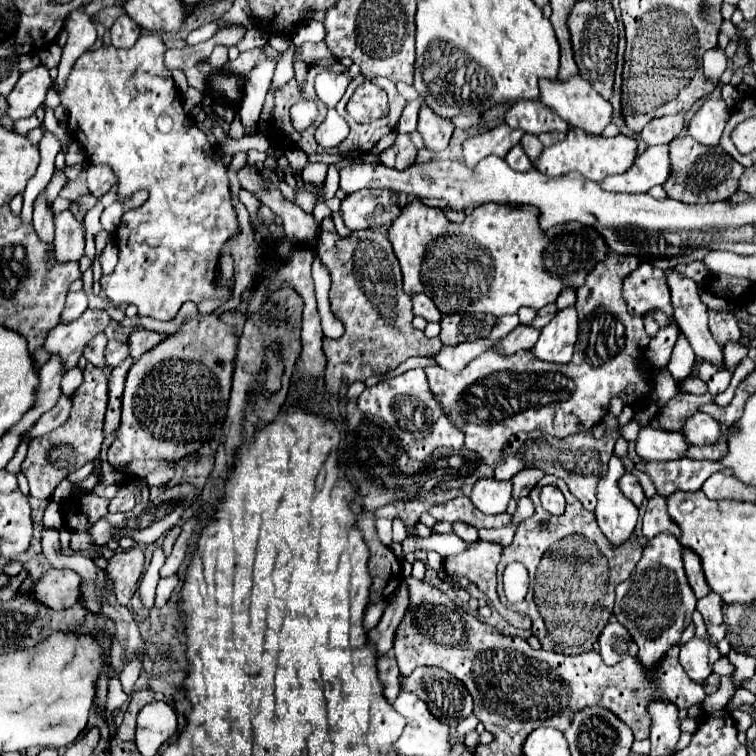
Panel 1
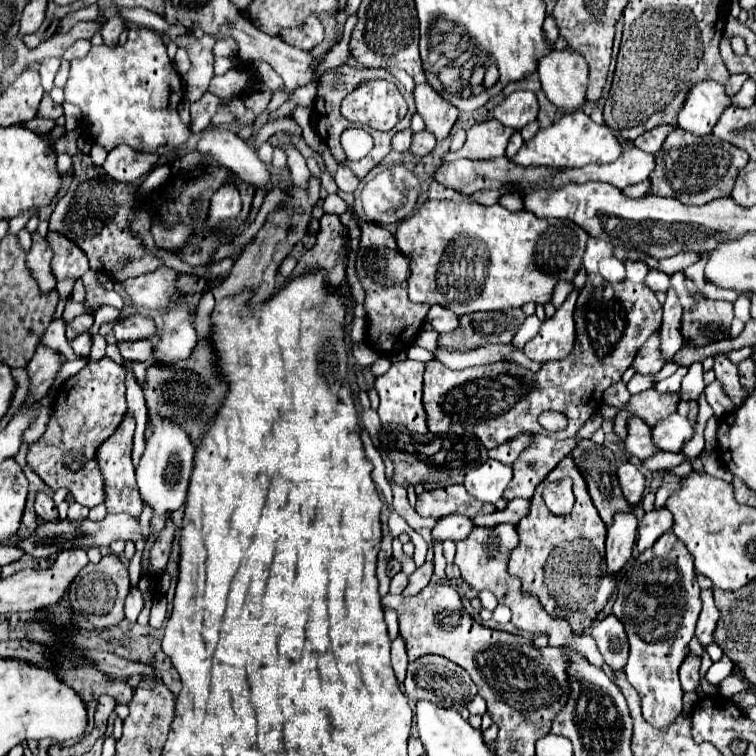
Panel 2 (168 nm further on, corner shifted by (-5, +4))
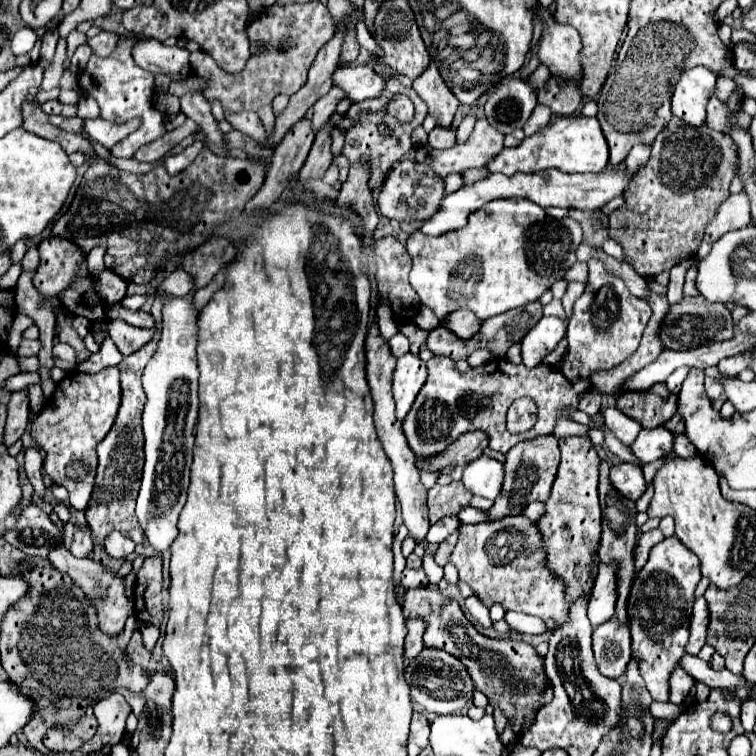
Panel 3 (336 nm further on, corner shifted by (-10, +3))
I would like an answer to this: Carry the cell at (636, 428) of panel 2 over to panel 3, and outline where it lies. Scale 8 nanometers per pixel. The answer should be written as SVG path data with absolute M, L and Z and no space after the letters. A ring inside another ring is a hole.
M607 407L601 411L601 417L603 417L603 423L607 425L607 429L623 443L623 445L631 445L631 441L635 441L635 437L639 435L641 431L641 425L623 415L617 407Z

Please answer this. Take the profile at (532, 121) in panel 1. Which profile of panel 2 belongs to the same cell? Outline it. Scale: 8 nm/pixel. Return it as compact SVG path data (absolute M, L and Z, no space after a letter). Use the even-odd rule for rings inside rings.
M518 90L506 96L496 108L494 118L500 120L504 126L512 126L516 130L524 128L526 124L538 118L538 100L534 92Z

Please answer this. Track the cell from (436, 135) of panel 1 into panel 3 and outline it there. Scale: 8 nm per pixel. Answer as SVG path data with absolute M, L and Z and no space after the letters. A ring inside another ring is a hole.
M433 61L425 69L425 73L421 73L417 79L413 79L413 89L427 103L429 115L433 115L439 125L449 127L459 101L455 99L451 89L447 89L447 85Z

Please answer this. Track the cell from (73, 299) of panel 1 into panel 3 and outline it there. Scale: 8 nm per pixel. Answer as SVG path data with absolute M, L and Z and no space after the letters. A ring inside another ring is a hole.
M23 339L19 343L19 349L15 351L15 357L31 357L31 355L37 355L37 351L39 351L39 341Z

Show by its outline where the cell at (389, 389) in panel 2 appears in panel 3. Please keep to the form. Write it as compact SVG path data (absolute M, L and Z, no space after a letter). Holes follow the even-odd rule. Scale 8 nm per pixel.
M405 353L403 357L397 359L397 367L393 375L393 395L397 403L399 421L403 421L407 411L411 409L415 395L421 391L425 379L427 379L427 367L417 355Z

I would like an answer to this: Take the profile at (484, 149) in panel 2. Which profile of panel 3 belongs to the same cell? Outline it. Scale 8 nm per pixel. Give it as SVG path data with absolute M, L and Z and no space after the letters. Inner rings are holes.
M477 119L473 133L467 143L455 145L445 151L431 149L429 145L417 147L417 161L433 167L441 177L447 173L463 173L463 169L473 169L485 165L503 149L503 135L493 129L487 119Z

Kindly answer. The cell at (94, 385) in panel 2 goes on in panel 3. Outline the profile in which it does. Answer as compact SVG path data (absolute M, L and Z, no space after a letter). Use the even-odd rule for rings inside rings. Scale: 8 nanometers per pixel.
M107 367L95 375L73 371L57 383L53 397L45 403L39 415L33 417L31 437L45 451L43 469L53 483L69 491L69 503L75 511L85 511L97 469L95 447L111 429L121 401L119 369Z

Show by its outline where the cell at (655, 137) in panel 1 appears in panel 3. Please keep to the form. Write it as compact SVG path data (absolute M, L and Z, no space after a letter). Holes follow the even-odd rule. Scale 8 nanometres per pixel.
M635 145L635 147L631 147L627 157L625 157L625 161L623 161L625 169L629 173L635 173L637 169L641 169L647 163L647 159L649 159L649 149L651 149L649 145Z

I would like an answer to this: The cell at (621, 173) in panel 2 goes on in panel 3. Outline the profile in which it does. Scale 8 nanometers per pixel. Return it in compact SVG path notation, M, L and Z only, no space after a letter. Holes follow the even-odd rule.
M623 165L619 167L609 167L601 173L577 173L577 175L567 175L559 169L547 169L539 173L515 173L513 177L503 177L503 173L491 173L483 181L477 181L475 185L463 185L459 191L447 195L443 199L443 207L421 225L421 233L439 237L449 231L459 231L467 225L467 217L477 211L481 205L493 201L493 199L503 199L503 197L523 197L539 207L565 207L565 209L583 209L583 211L599 211L601 205L611 201L617 195L623 195L625 185L633 177L623 171Z

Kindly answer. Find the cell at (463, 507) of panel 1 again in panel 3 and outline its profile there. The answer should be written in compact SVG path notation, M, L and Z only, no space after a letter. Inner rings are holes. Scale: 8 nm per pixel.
M461 481L449 485L435 485L429 489L429 521L437 523L447 515L457 515L471 499L471 493L463 487Z

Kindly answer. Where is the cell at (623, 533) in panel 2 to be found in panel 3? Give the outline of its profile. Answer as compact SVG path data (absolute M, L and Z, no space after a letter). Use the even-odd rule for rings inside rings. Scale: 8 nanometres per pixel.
M599 565L597 581L591 591L587 617L593 627L609 621L615 613L615 567L613 565Z

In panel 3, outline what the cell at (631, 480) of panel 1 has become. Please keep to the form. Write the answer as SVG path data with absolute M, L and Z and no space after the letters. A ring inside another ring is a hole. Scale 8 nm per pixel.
M619 463L609 469L611 485L627 499L637 501L645 493L645 479L641 467L635 463Z

